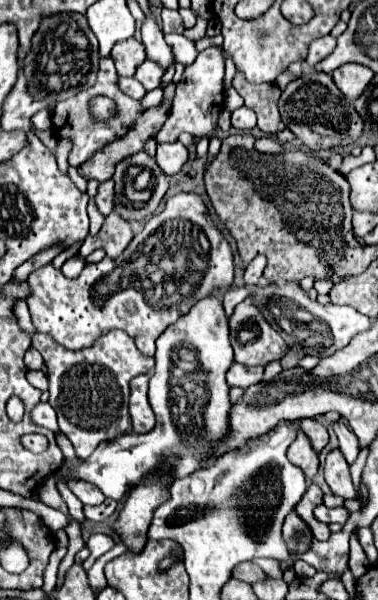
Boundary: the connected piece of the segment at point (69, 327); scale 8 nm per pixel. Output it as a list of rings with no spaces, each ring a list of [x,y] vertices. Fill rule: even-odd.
[[[176,194],[168,198],[166,208],[152,216],[140,234],[128,244],[126,252],[116,260],[104,258],[98,264],[90,264],[82,270],[82,274],[74,280],[66,278],[52,264],[38,268],[28,276],[30,296],[26,298],[32,324],[38,332],[50,334],[58,344],[68,350],[90,348],[90,344],[98,342],[110,330],[124,330],[134,342],[136,348],[144,356],[154,356],[154,342],[166,330],[166,326],[174,324],[182,314],[186,314],[198,300],[212,296],[214,290],[230,288],[234,278],[232,250],[230,244],[222,238],[216,224],[210,220],[206,206],[196,194]]]

